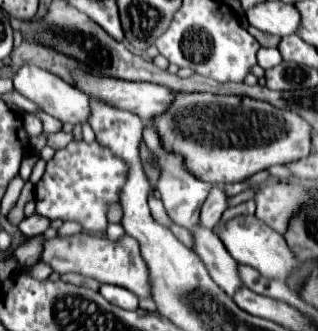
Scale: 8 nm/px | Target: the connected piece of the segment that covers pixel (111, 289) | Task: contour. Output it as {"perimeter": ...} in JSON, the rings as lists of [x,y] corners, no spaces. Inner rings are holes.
{"perimeter":[[[102,284],[98,290],[110,304],[122,308],[122,310],[136,310],[138,308],[138,296],[134,296],[130,290],[114,284]]]}

